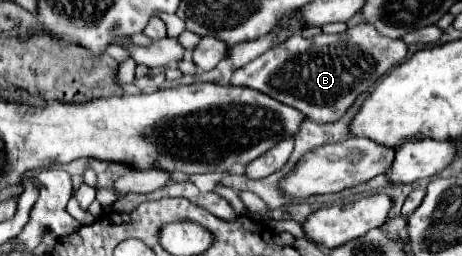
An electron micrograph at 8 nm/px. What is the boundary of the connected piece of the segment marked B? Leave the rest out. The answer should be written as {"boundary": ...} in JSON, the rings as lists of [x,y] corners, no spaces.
{"boundary":[[[357,24],[343,34],[333,34],[333,36],[319,34],[309,40],[305,40],[301,34],[293,34],[289,40],[281,42],[279,46],[275,46],[269,52],[251,60],[245,68],[237,68],[235,74],[231,76],[231,84],[235,84],[235,86],[245,84],[253,90],[269,94],[275,100],[297,108],[299,112],[305,114],[305,118],[325,124],[325,122],[339,120],[345,114],[345,110],[355,102],[355,98],[359,94],[367,92],[389,68],[403,62],[405,54],[407,54],[407,50],[405,50],[403,40],[391,40],[391,38],[379,36],[375,32],[375,28],[371,28],[371,24]]]}

